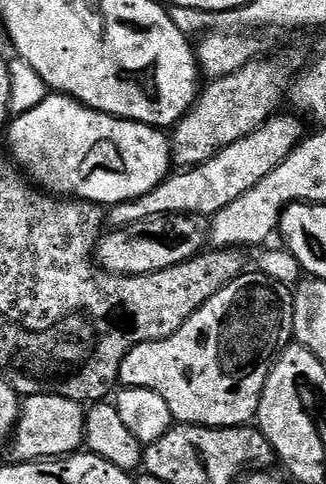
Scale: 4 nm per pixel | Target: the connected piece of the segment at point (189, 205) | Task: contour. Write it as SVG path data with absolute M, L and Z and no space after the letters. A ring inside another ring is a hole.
M275 114L266 123L261 124L256 131L240 138L240 142L232 142L224 150L220 150L208 162L198 165L196 168L179 171L171 174L163 180L160 186L156 186L148 194L144 194L138 200L129 200L127 204L117 205L116 212L123 216L126 224L135 224L144 218L163 216L164 214L196 214L197 216L213 217L214 213L224 210L240 194L248 194L256 182L268 178L288 154L301 144L304 139L302 132L303 121L297 115L282 116Z

